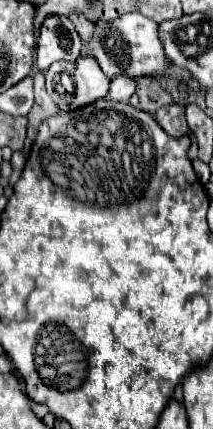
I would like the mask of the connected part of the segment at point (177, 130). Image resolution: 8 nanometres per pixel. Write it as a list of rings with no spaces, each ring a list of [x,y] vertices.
[[[180,104],[162,106],[156,112],[154,118],[174,138],[180,138],[180,136],[184,136],[188,132],[188,124],[186,124],[186,118],[184,118],[184,108]]]

